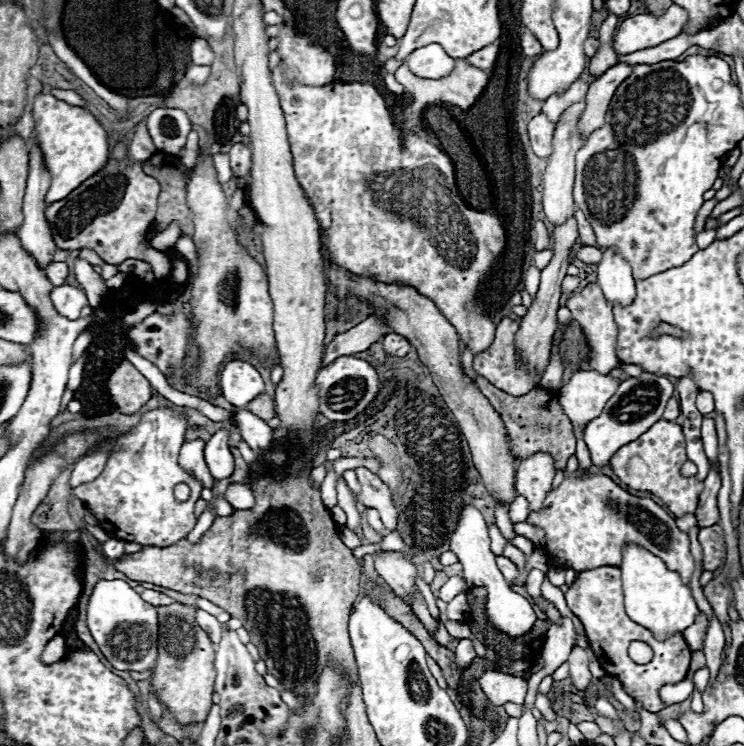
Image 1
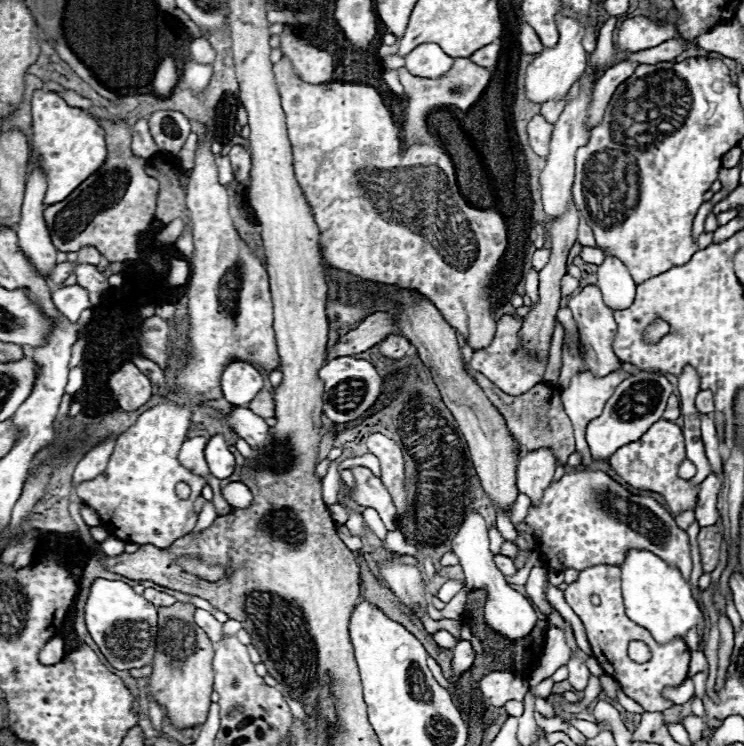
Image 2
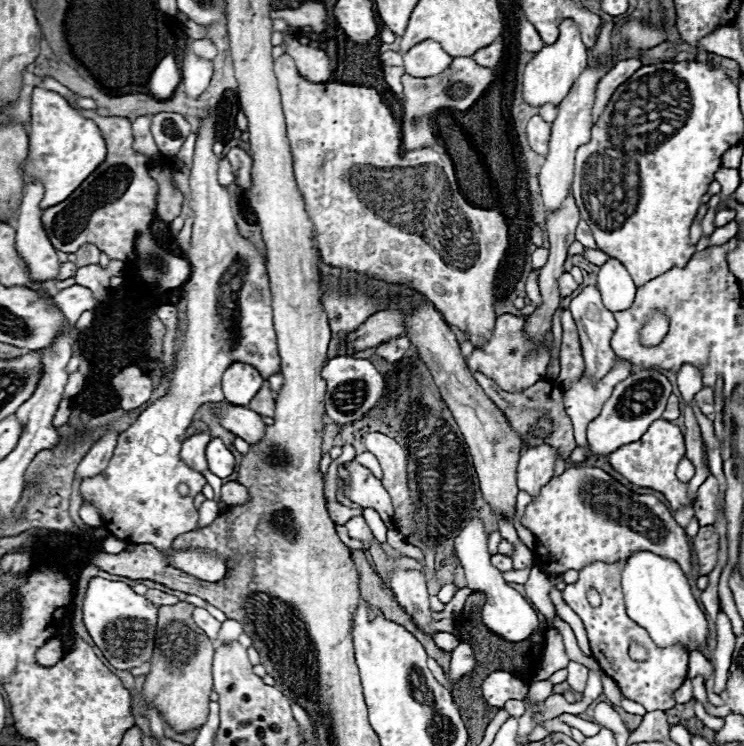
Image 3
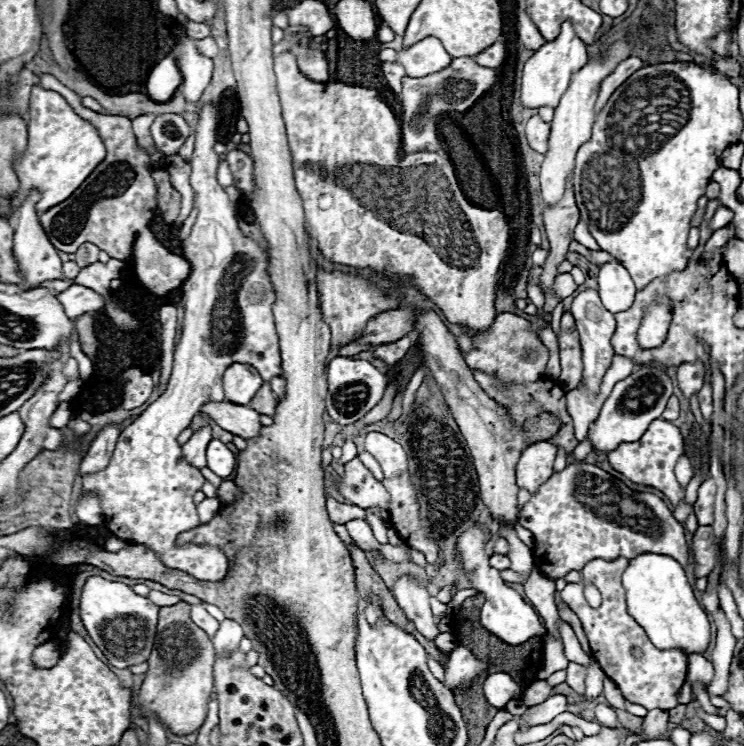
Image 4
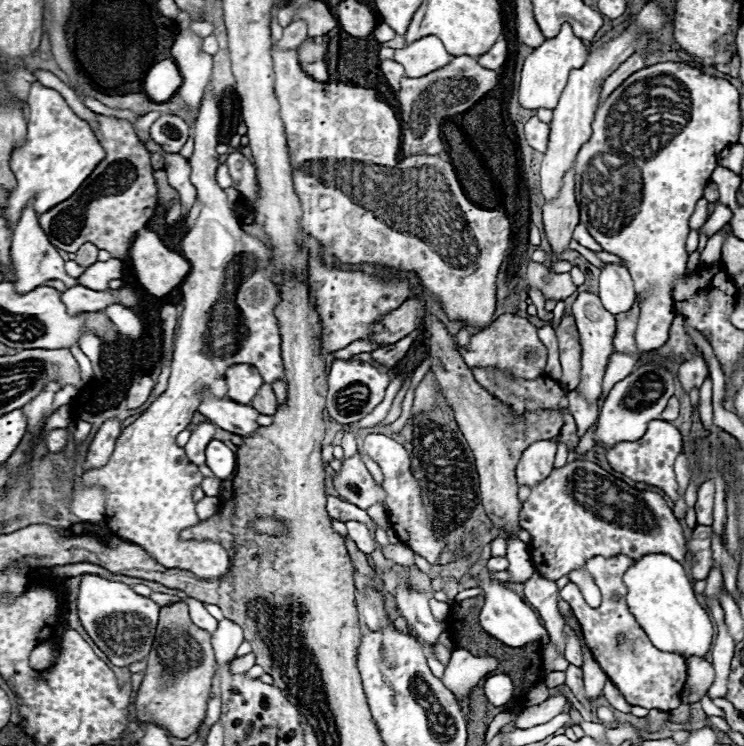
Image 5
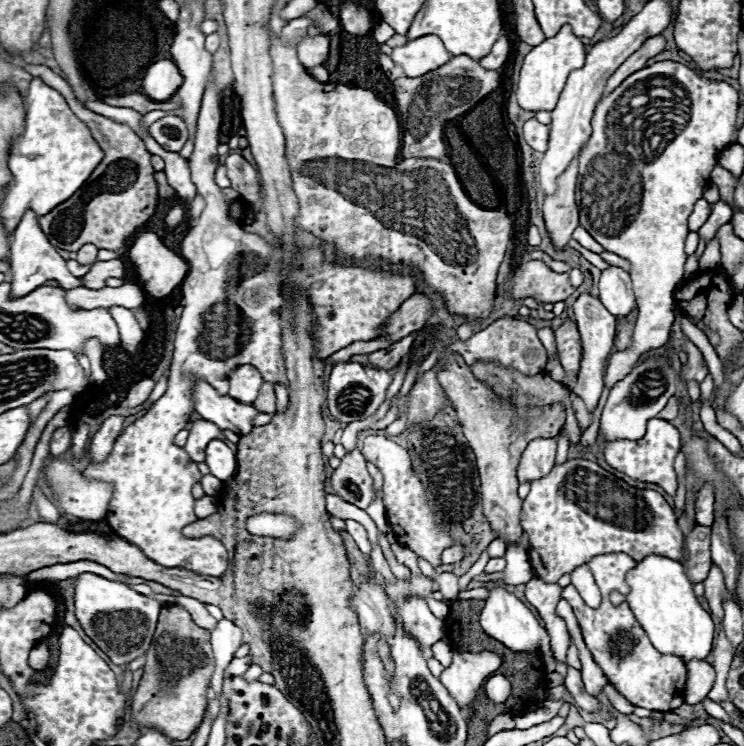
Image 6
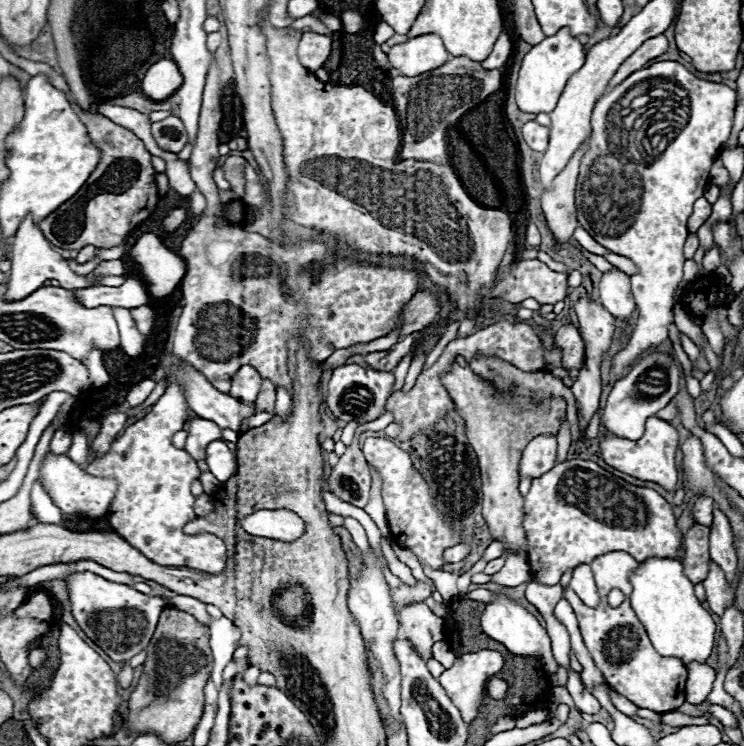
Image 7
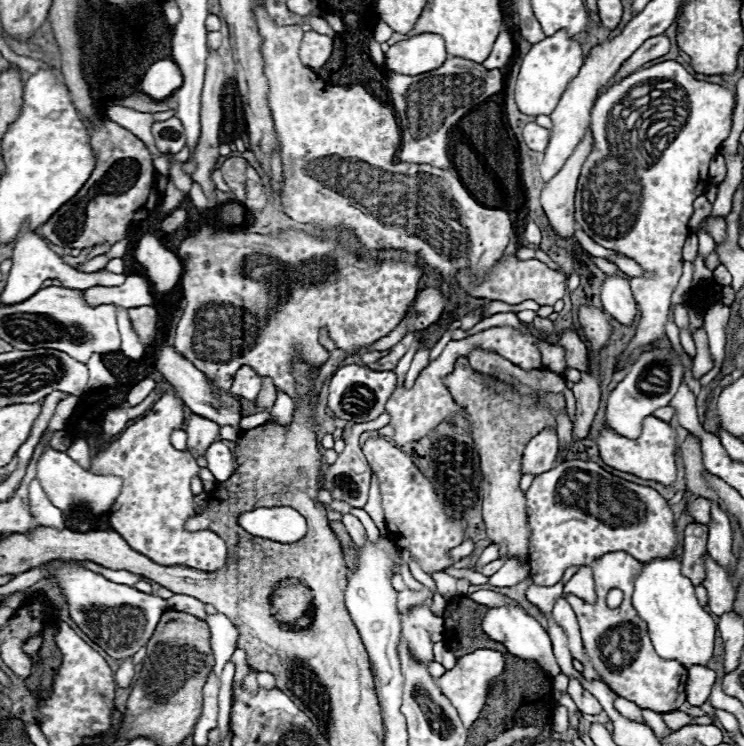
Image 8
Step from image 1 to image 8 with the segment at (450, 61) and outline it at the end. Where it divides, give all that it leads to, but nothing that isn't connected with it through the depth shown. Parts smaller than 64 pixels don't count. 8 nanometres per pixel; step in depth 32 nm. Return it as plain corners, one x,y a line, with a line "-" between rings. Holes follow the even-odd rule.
436,34
412,36
390,46
390,50
386,52
388,68
406,76
418,76
436,70
446,62
446,58
448,52
444,48
444,40

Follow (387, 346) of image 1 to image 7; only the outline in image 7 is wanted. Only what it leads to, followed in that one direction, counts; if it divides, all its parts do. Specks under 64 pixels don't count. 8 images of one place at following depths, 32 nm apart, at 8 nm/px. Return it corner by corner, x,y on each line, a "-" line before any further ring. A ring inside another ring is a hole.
404,336
400,338
398,344
394,344
390,350
382,350
382,352
372,352
366,354
366,362
370,368
380,368
380,370
392,370
396,368
396,364
410,352
414,338
412,336

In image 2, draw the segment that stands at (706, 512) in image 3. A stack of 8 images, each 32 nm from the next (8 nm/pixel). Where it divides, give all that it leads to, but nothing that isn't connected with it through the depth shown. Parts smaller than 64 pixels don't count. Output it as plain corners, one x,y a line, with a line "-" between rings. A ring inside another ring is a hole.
710,472
710,476
702,482
700,494
698,494
698,504
696,504
696,520
700,526
712,526
718,522
720,514
716,508
716,496
720,492
722,484
718,480
718,476
714,472

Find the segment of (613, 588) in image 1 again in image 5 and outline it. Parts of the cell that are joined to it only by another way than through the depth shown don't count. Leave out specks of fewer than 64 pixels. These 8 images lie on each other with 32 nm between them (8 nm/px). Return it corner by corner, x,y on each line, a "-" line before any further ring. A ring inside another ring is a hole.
596,556
586,562
586,572
592,576
594,584
602,592
602,604
600,608
590,608
582,592
576,584
566,584
560,590
560,598
566,600
576,614
584,638
588,642
588,648
594,654
594,660
602,666
606,676
616,684
616,688
622,692
622,696
636,706
642,708
658,708
658,710
674,710
680,706
680,690
686,682
686,658
676,652
660,652
652,646
646,632
636,624
634,616
628,612
626,606
626,588
622,582
624,572
632,566
632,558
628,556
614,556
614,558
602,558

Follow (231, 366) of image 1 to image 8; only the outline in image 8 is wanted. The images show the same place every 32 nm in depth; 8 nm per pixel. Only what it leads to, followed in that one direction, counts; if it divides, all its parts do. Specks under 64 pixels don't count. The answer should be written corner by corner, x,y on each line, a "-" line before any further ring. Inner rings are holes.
242,366
234,376
230,392
244,400
256,400
260,392
260,384
262,384
262,378
250,366

